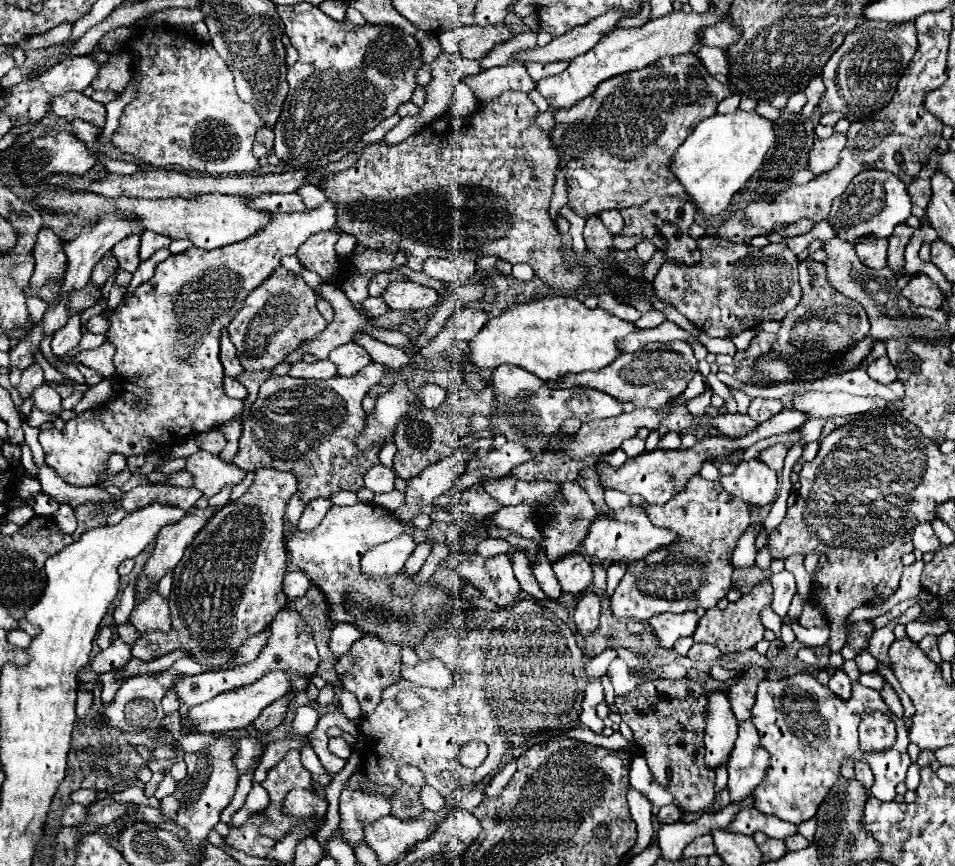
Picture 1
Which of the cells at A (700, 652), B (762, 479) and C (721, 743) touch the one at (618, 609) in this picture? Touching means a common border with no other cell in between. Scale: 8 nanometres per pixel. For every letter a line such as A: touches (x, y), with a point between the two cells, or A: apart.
A: apart
B: touches (725, 489)
C: apart

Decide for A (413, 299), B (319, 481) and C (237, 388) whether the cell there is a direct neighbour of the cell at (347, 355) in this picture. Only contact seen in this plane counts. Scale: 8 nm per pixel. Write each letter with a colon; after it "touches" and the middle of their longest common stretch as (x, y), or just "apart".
A: apart
B: touches (356, 374)
C: apart

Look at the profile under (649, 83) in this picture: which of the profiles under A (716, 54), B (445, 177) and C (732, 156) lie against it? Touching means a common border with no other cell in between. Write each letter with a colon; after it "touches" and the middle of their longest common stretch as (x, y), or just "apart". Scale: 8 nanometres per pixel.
A: touches (706, 69)
B: touches (555, 148)
C: touches (675, 151)

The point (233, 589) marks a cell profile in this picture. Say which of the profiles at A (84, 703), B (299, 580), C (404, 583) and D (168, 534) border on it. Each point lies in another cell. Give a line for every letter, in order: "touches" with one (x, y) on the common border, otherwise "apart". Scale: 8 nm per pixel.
A: apart
B: touches (281, 586)
C: touches (286, 550)
D: touches (192, 540)

